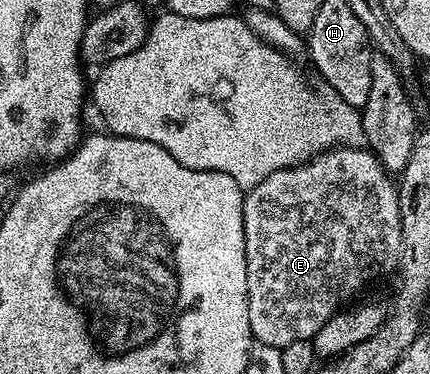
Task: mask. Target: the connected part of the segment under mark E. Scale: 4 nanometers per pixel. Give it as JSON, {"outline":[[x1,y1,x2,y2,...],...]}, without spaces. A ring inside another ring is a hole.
{"outline":[[335,146,327,152,319,152,310,157,304,164,294,168,281,168,276,174,268,174,264,182,245,193,242,202,242,217,244,218,244,250,246,251,246,285,248,286,248,322,250,335,259,344,267,344,281,349,292,342,301,340,313,341,314,335,328,322,328,318,335,316,347,302,353,301,358,291,369,280,377,276,393,273,398,267,398,259,402,253,402,235,400,234,400,202,398,190,391,173,383,168,381,162,374,157,374,153,365,147,351,148,349,146]]}

